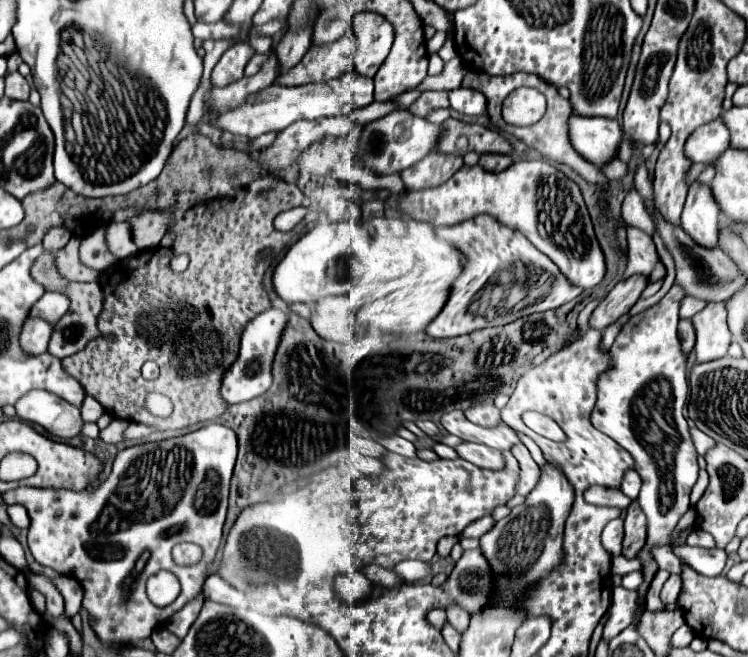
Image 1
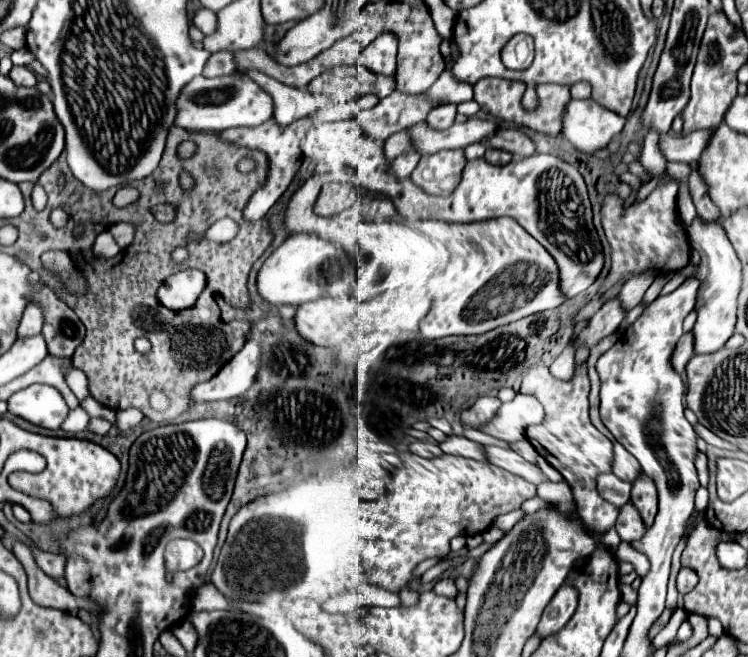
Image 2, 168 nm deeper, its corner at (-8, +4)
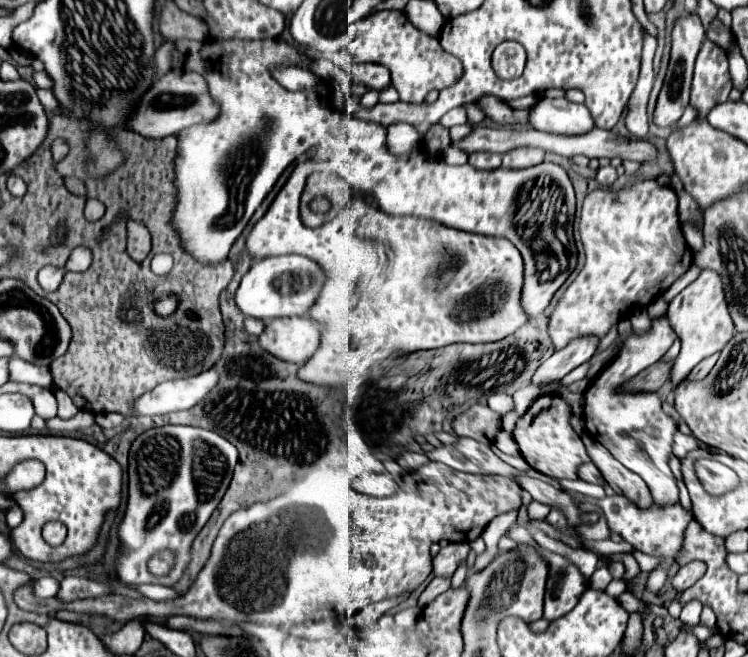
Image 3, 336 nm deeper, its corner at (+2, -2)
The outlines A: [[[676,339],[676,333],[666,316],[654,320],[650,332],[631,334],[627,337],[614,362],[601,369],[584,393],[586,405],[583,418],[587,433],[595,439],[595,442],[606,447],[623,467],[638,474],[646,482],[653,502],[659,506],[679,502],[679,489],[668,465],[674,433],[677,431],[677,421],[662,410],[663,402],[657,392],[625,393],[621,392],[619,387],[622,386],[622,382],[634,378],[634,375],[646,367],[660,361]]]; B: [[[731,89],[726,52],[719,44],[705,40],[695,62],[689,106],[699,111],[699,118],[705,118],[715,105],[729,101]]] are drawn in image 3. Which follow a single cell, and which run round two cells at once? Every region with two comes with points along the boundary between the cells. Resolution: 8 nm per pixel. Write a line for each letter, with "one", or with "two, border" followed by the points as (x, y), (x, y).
A: one
B: one

